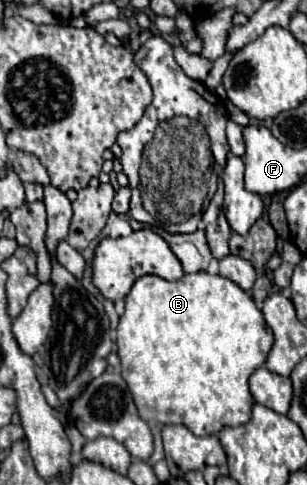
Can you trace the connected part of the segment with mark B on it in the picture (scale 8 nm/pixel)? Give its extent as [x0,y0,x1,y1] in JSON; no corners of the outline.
[116,271,274,435]

